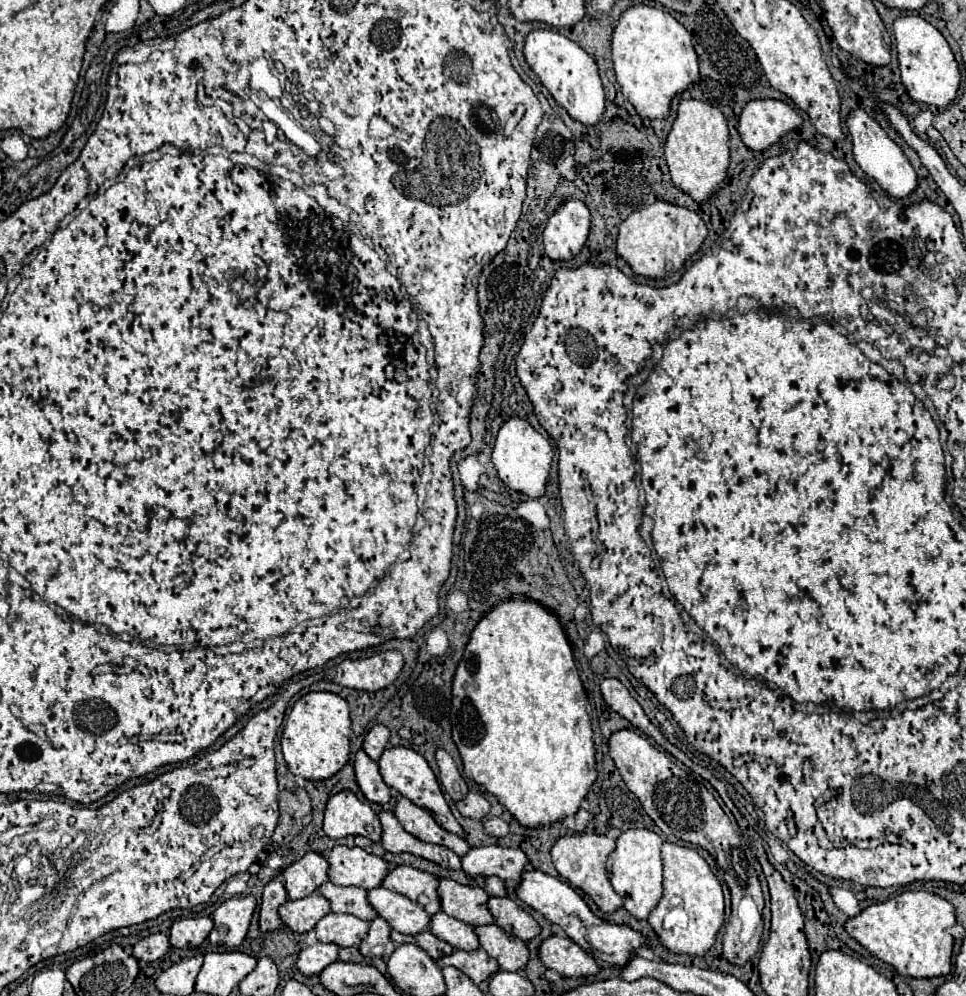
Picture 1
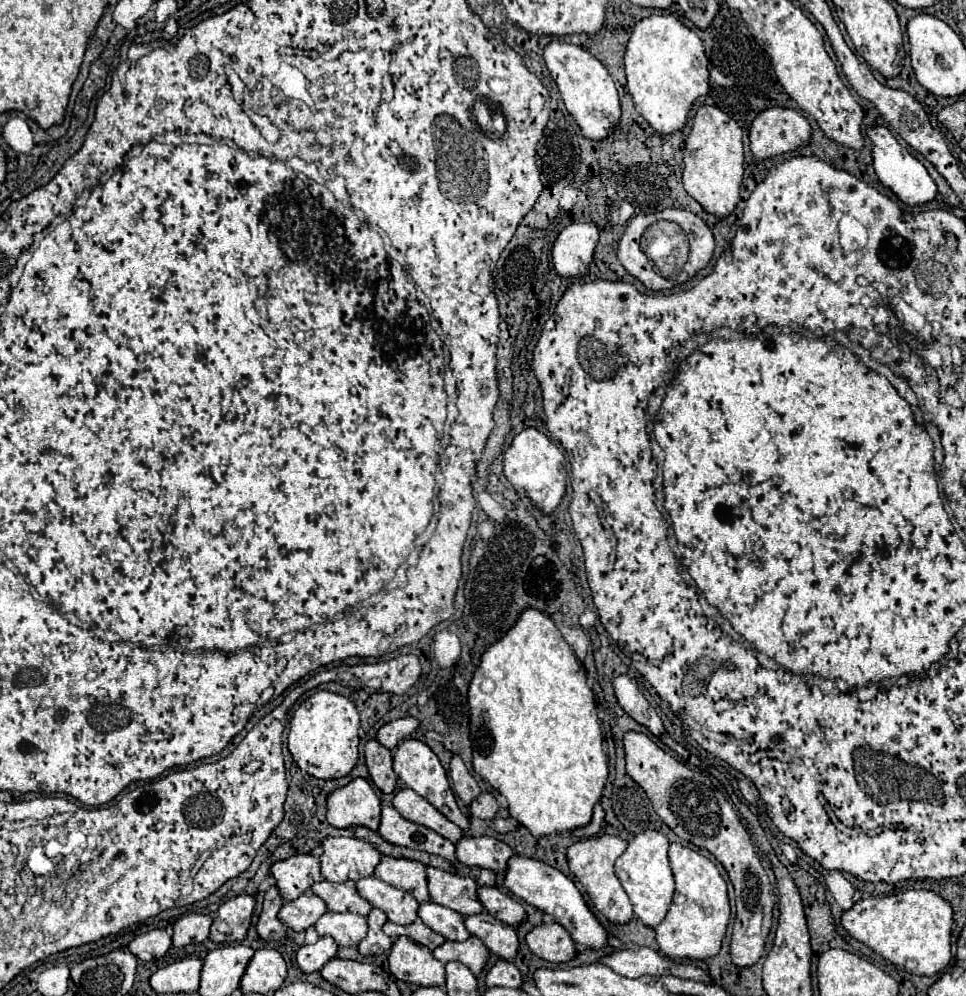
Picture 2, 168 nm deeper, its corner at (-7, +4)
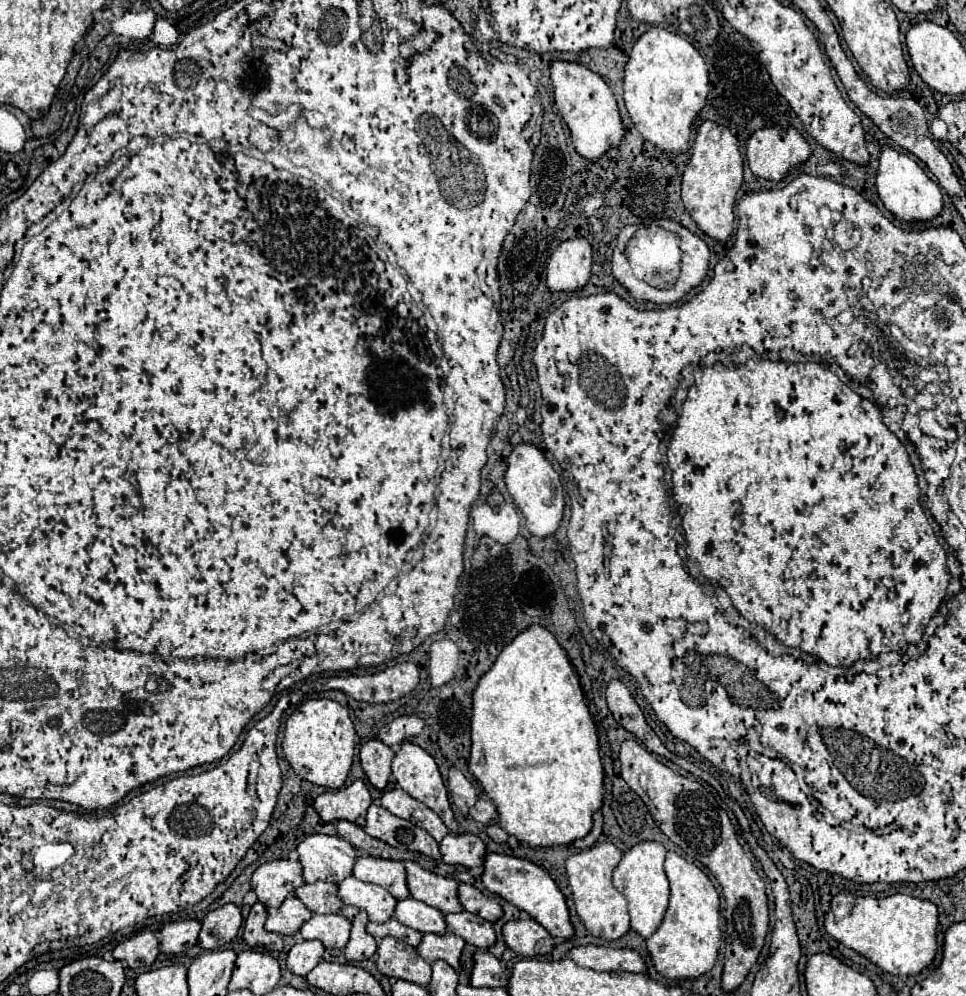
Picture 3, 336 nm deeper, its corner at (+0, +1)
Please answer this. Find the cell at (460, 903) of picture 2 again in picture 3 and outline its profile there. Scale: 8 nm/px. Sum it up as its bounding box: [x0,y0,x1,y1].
[404,861,462,913]

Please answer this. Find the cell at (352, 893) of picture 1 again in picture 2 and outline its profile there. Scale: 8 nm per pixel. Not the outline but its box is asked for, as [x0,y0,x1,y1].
[313,880,371,916]

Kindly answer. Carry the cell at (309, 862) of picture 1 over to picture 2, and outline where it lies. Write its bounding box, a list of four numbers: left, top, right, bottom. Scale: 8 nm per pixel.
[271,854,325,900]

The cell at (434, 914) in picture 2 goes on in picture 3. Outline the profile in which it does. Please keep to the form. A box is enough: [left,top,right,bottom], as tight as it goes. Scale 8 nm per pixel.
[394,897,446,935]

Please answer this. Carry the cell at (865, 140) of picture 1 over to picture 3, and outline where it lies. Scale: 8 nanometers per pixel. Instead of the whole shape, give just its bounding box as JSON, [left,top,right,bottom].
[876,147,944,221]

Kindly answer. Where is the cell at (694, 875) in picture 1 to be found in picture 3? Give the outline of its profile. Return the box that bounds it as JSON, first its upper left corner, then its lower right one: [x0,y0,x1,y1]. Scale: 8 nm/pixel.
[646,851,722,979]

